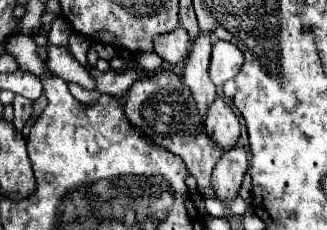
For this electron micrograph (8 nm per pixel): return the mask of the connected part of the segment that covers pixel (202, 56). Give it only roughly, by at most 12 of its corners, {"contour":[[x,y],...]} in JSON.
{"contour":[[199,32],[189,52],[183,82],[199,112],[215,100],[209,78],[211,34]]}

